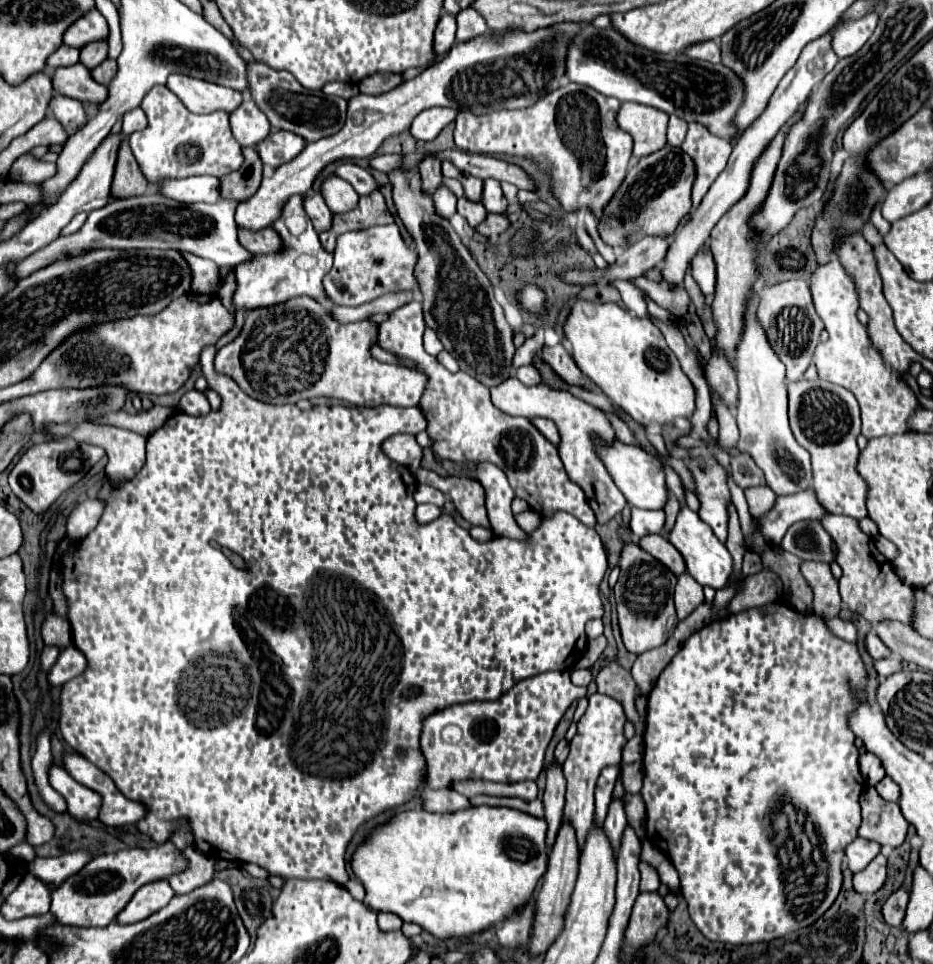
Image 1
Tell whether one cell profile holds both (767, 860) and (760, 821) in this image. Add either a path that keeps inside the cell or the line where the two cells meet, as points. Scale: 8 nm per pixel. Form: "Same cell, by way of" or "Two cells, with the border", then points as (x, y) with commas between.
Same cell, by way of (762, 841)

